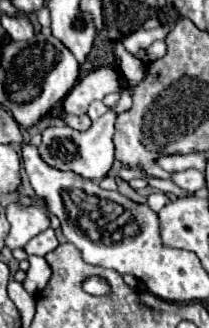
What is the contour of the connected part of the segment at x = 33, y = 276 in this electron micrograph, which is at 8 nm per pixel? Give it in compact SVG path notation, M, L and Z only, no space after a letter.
M31 255L29 257L29 271L25 273L25 279L23 279L23 287L25 291L29 291L31 295L37 295L45 289L49 277L51 277L51 267L49 263L45 261L45 257L37 257L37 255Z

